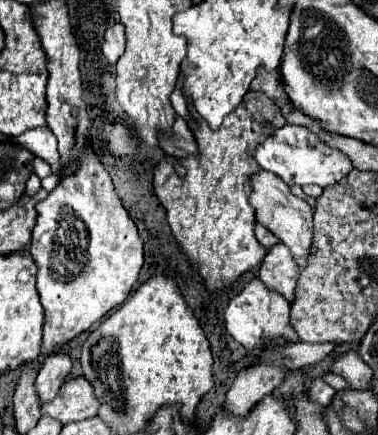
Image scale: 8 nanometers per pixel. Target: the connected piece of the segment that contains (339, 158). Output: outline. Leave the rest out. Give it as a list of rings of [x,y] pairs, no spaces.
[[[286,124],[284,128],[274,130],[262,144],[258,144],[256,152],[254,152],[254,158],[264,170],[268,170],[268,172],[276,174],[278,178],[282,178],[282,182],[286,182],[288,186],[318,184],[318,186],[326,188],[330,184],[340,182],[352,168],[350,158],[344,152],[324,144],[308,128],[290,126],[290,124]]]

